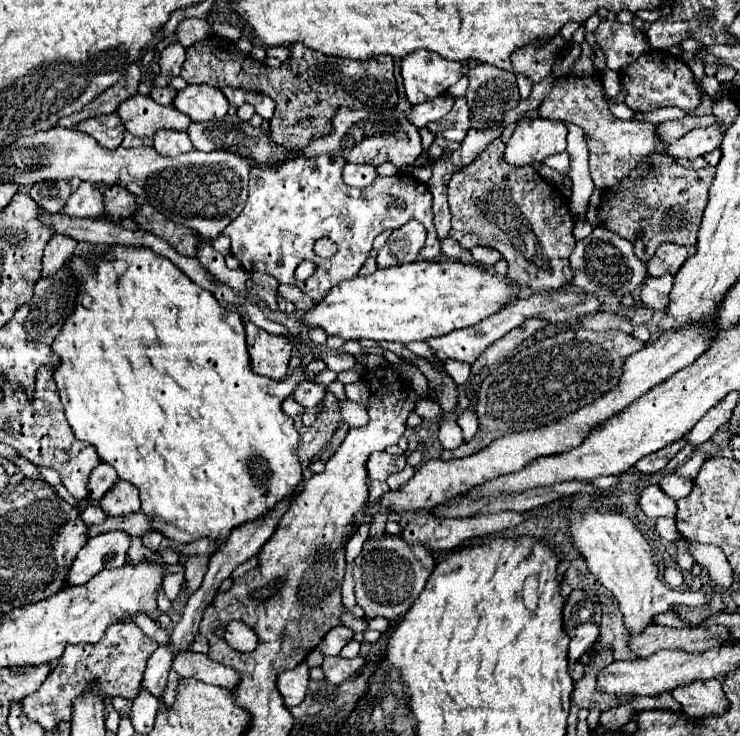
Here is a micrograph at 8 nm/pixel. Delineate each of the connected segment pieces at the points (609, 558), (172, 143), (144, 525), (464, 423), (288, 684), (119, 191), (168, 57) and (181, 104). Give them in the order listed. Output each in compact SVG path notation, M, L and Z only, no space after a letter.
M570 510L568 530L572 536L572 546L584 558L588 570L596 580L610 590L624 614L624 626L630 634L642 632L652 624L652 618L676 604L684 606L706 606L708 596L702 590L672 590L658 580L658 562L650 544L636 530L630 518L610 512L578 512Z
M176 130L156 132L154 134L154 148L162 156L178 156L178 154L194 150L188 134L186 132L176 132Z
M138 512L138 514L108 518L104 524L100 524L96 528L88 528L86 536L92 538L94 534L104 534L110 530L122 530L122 532L132 534L132 536L144 536L148 532L148 524L150 524L150 520L142 512Z
M462 412L462 416L458 418L458 424L464 432L464 440L472 440L478 432L478 418L474 412Z
M302 662L294 670L286 670L278 676L276 686L278 686L278 692L280 692L286 708L298 706L304 700L306 686L308 686L308 680L310 680L308 670L310 668L306 666L306 662Z
M110 186L106 188L104 192L104 216L108 220L124 220L124 218L130 218L136 210L136 202L134 202L134 196L124 190L122 186Z
M170 44L166 46L166 50L162 50L160 54L160 74L154 78L154 86L158 88L166 88L170 84L172 76L180 74L182 68L182 56L184 56L184 48L180 44Z
M192 84L180 90L174 98L174 106L188 114L194 122L210 122L226 116L230 104L222 90L208 84Z

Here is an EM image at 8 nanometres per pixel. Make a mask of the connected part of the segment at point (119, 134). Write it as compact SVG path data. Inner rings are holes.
M118 114L88 118L80 122L76 128L84 134L90 134L102 148L108 148L108 150L116 150L124 138L124 124L118 118Z

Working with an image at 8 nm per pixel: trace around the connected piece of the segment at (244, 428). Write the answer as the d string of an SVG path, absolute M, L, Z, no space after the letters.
M112 246L112 252L106 258L98 258L90 266L88 262L82 262L82 258L70 258L68 260L72 272L82 282L82 288L76 300L76 310L70 314L70 318L64 322L58 338L52 344L52 350L62 358L62 364L56 366L54 380L58 384L58 392L64 404L64 414L74 430L74 436L96 448L96 454L102 462L110 464L120 480L126 480L134 484L140 490L142 500L142 512L152 520L150 530L160 532L172 542L178 544L190 544L200 538L208 538L210 544L224 544L230 536L230 532L246 522L256 522L266 516L266 512L272 512L278 502L290 500L302 482L302 466L298 460L298 442L300 434L294 428L294 422L290 416L282 412L282 402L288 398L296 384L312 380L318 384L328 386L336 380L336 372L324 370L316 374L314 378L308 378L304 370L296 374L296 378L288 378L282 382L270 380L266 376L256 376L250 370L248 350L246 350L246 332L244 332L244 320L240 314L224 310L214 296L210 296L208 290L202 290L182 270L178 270L170 260L146 250L146 248L132 248L132 246Z

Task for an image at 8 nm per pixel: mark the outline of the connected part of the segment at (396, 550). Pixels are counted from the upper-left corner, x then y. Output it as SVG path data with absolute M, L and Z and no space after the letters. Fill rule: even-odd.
M382 536L380 540L364 542L362 554L354 562L356 580L356 604L364 608L364 618L382 616L386 620L396 620L410 610L418 600L428 576L432 574L436 560L424 546L406 544L400 536Z

